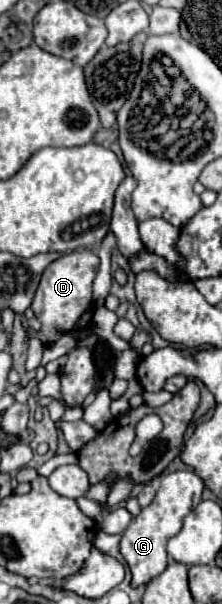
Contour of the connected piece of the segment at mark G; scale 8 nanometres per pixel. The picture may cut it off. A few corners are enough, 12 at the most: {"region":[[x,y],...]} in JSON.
{"region":[[191,470],[137,496],[143,510],[121,536],[133,588],[167,566],[165,546],[205,488]]}

